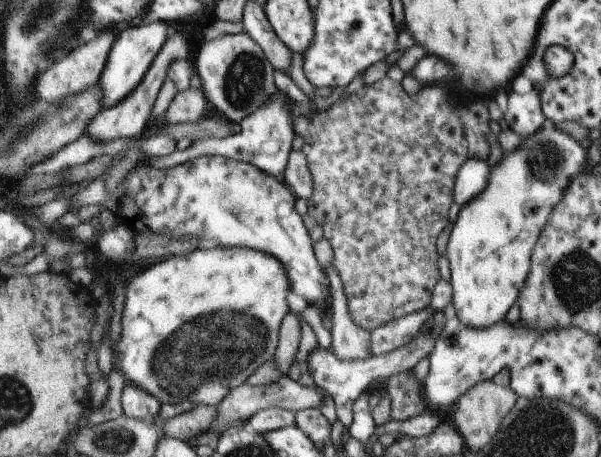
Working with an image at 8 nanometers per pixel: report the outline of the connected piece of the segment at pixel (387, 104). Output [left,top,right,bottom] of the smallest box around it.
[295,75,492,332]

